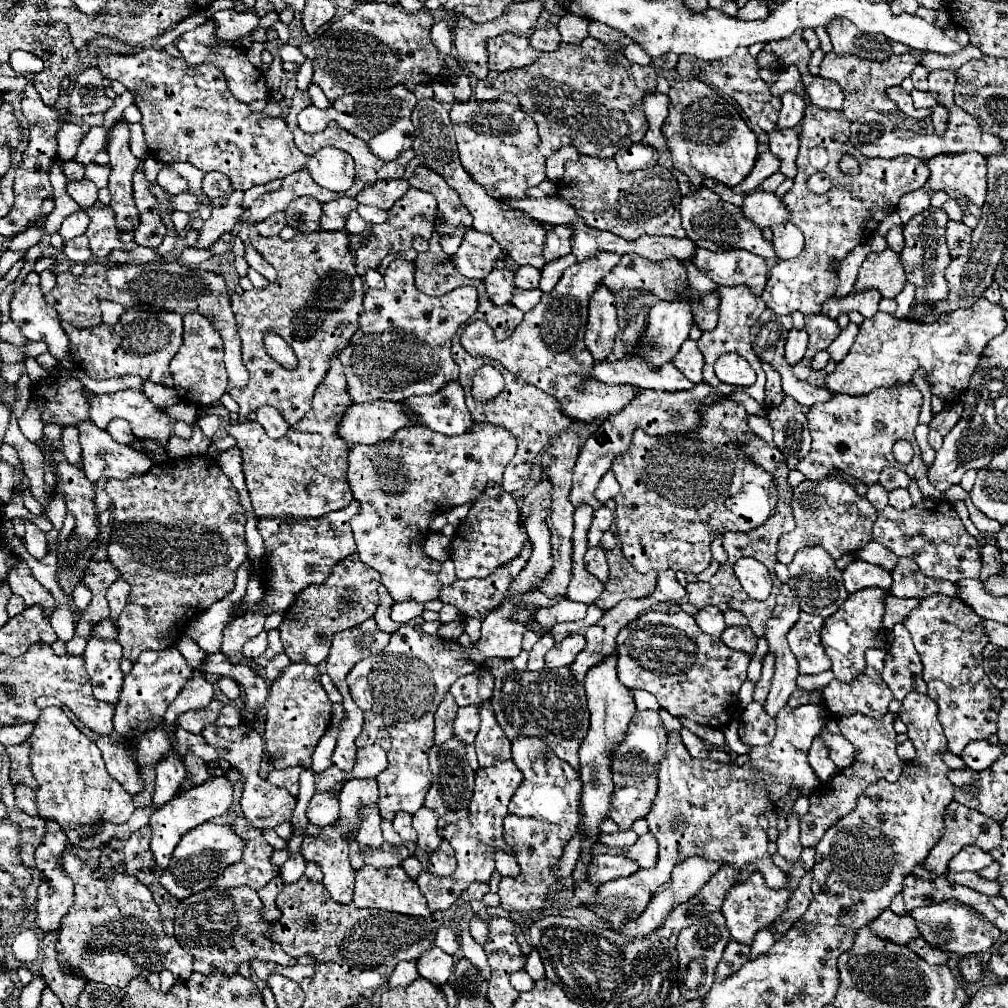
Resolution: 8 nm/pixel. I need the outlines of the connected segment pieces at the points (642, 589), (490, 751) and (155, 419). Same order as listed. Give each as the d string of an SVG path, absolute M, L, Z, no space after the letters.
M619 547L605 549L607 561L609 561L609 581L605 583L605 593L595 601L595 605L601 611L607 611L615 607L623 599L643 599L651 595L657 587L657 571L651 571L647 575L637 573L627 559L623 559L623 553Z
M491 701L479 705L481 715L481 729L475 737L475 751L479 757L479 767L491 767L495 761L509 761L511 759L511 741L503 735Z
M125 389L109 395L95 395L91 401L91 420L97 427L105 429L111 417L123 417L129 421L137 437L151 437L167 445L171 435L171 419L159 413L141 391Z

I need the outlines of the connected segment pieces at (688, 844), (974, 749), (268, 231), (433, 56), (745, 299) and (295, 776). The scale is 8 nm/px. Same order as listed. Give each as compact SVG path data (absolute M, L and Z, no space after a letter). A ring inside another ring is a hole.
M785 705L777 713L777 733L773 743L753 747L749 751L749 761L741 767L710 758L693 758L681 743L679 733L669 735L667 755L659 763L657 797L647 813L649 829L659 841L657 867L637 871L627 879L603 883L591 911L605 917L613 927L619 927L623 919L633 919L647 907L655 889L667 883L677 863L693 855L727 865L735 863L739 869L753 865L755 871L763 875L767 887L787 887L787 873L783 873L781 867L775 867L767 853L767 833L759 827L757 817L767 809L777 809L779 799L787 797L793 789L799 789L801 795L811 795L819 787L821 781L807 763L807 751L823 723L825 719L819 715L817 705L801 705L797 709Z
M975 741L963 749L961 759L967 763L969 769L985 771L987 767L991 767L991 763L995 763L995 759L999 759L999 755L1003 755L1001 745L991 745L989 741Z
M275 213L269 219L265 219L263 223L257 223L255 229L259 231L259 235L263 237L271 237L271 235L279 235L279 231L285 227L285 215L283 213Z
M363 1L353 11L331 23L327 31L317 35L311 41L305 41L299 45L301 53L307 55L313 61L313 83L317 83L329 101L339 99L341 95L353 93L353 91L365 91L365 89L387 89L393 85L405 85L409 91L415 89L419 83L439 83L447 81L451 73L457 73L459 83L455 85L455 99L457 101L469 101L471 99L471 81L465 75L465 71L459 67L459 63L453 57L443 59L435 45L431 43L431 27L433 27L433 15L425 11L417 13L405 13L399 5L389 5L385 1Z
M739 285L739 287L719 287L719 289L717 289L717 295L719 295L719 323L717 323L717 327L715 327L713 331L705 331L705 333L701 335L701 339L697 341L697 347L699 347L699 351L701 351L703 357L705 357L703 381L707 381L709 385L717 387L717 389L723 391L725 395L735 393L735 391L745 391L745 393L749 393L763 409L767 409L767 407L765 407L765 371L761 369L761 361L759 361L759 357L755 355L755 351L753 351L753 347L751 347L751 339L749 339L749 329L751 329L751 325L759 319L759 315L763 313L765 303L763 303L763 299L761 299L759 295L755 295L749 287L743 287L743 285ZM731 351L733 351L733 353L739 353L743 359L747 359L747 361L751 363L751 367L757 371L757 381L755 381L753 385L749 385L749 387L727 385L727 383L721 383L721 381L715 377L715 371L713 371L715 361L721 357L721 353L731 353Z
M289 767L289 769L273 769L267 775L267 781L277 785L277 787L291 787L299 781L299 773L303 771L303 767Z

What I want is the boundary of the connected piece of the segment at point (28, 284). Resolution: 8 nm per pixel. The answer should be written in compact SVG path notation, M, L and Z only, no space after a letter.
M32 271L25 278L25 283L21 287L21 291L15 293L15 297L11 299L11 321L21 329L21 333L29 339L29 341L45 341L49 345L49 353L55 359L63 359L69 353L69 343L67 343L67 333L63 333L61 327L61 319L57 315L57 311L47 305L45 297L41 295L40 275Z

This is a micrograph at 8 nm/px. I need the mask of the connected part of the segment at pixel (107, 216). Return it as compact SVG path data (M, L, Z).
M97 201L91 207L81 207L81 211L85 211L91 219L85 235L89 237L91 251L95 257L105 259L107 255L111 255L113 249L131 251L137 247L131 231L119 231L115 223L115 211L111 211L109 205Z

